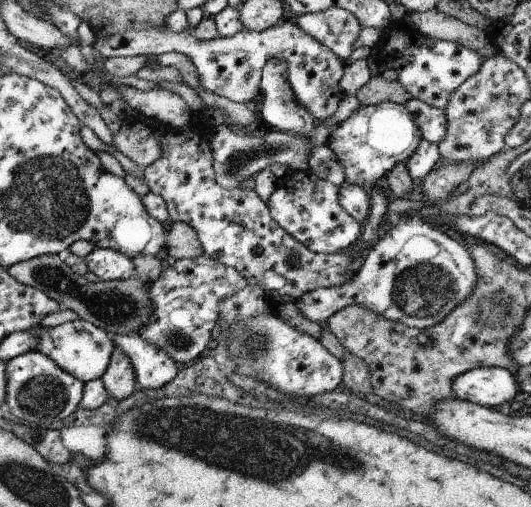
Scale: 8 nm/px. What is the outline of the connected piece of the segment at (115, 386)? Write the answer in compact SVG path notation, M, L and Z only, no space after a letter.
M115 349L104 375L100 378L109 397L122 401L135 392L135 371L129 358Z

